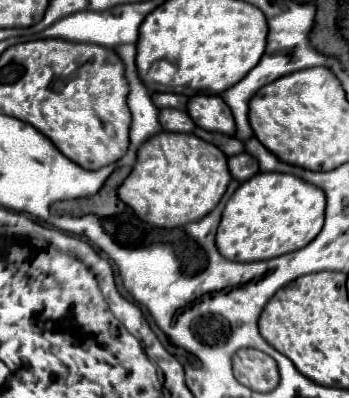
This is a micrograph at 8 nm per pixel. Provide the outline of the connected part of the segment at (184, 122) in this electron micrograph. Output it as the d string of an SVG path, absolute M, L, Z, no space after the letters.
M163 108L159 112L159 122L163 130L167 132L193 132L195 130L195 122L191 120L191 116L185 110L177 110L177 108Z

